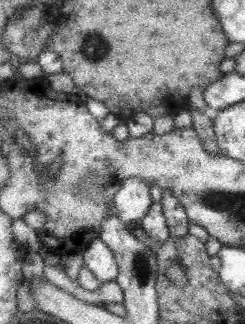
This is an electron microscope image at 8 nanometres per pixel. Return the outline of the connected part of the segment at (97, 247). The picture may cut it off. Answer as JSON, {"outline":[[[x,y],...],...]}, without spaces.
{"outline":[[[96,238],[82,252],[83,260],[87,268],[103,283],[113,282],[118,279],[120,266],[116,260],[116,254],[107,246],[107,243]]]}

